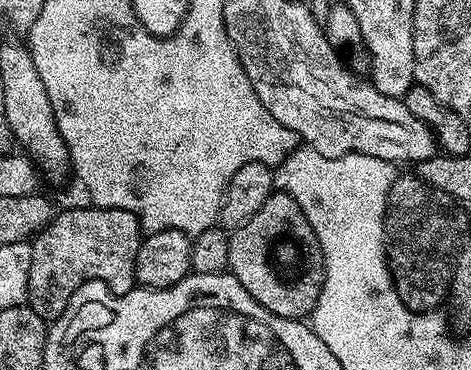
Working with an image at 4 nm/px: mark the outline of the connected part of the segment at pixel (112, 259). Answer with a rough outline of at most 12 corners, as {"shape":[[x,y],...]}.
{"shape":[[66,208],[29,241],[26,304],[52,322],[93,280],[136,286],[142,223]]}

